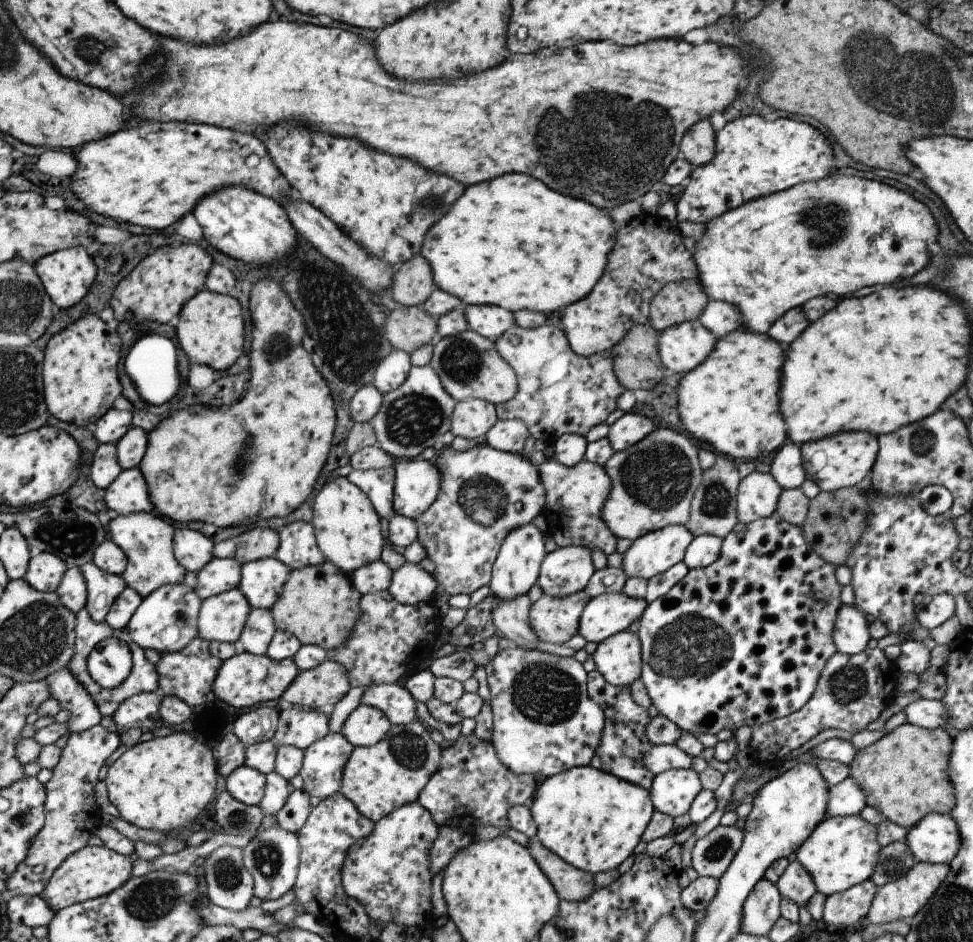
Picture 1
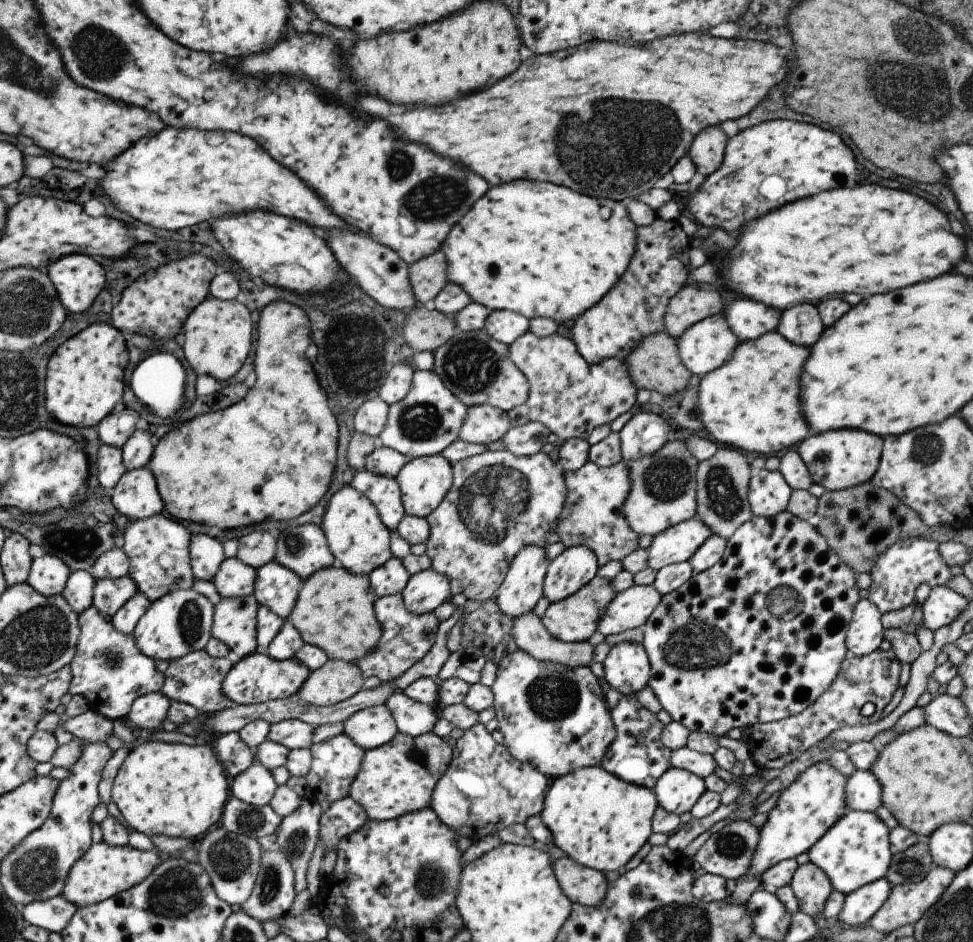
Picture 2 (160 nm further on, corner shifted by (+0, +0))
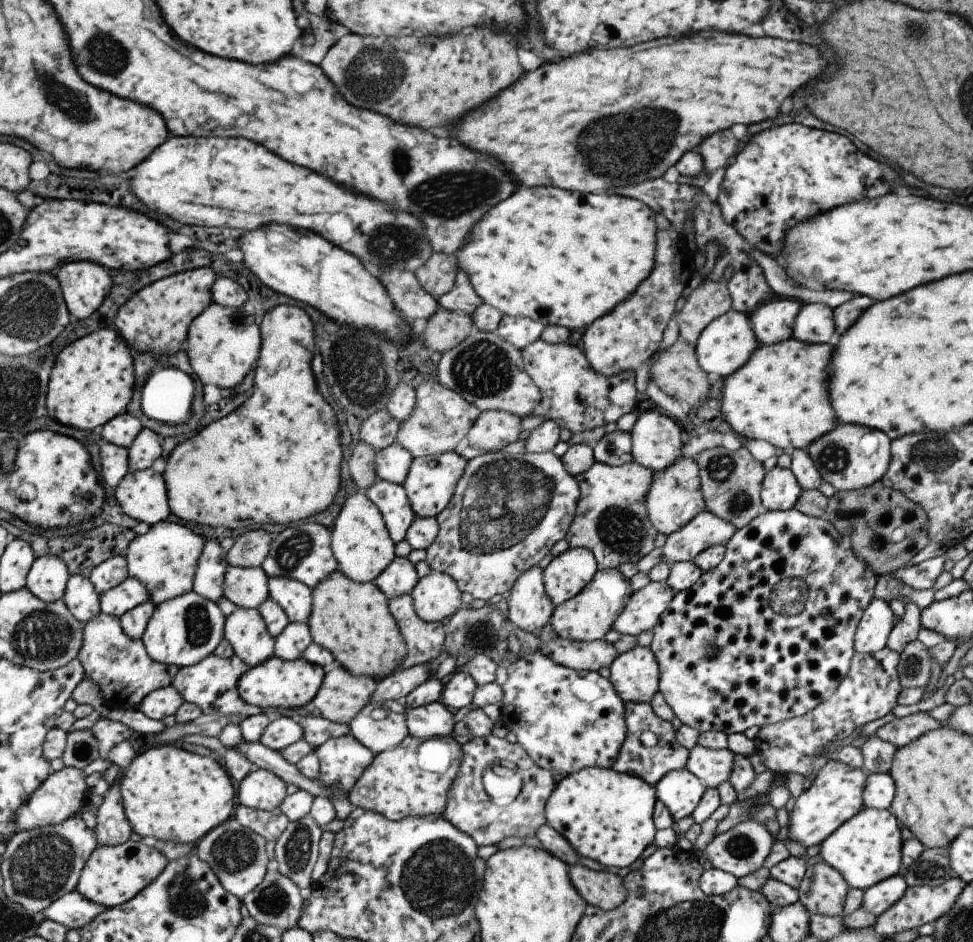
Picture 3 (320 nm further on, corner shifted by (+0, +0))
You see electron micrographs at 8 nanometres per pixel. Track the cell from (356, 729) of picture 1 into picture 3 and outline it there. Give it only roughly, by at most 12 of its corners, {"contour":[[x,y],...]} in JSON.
{"contour":[[368,703],[347,724],[373,755],[396,748],[408,736],[403,703]]}

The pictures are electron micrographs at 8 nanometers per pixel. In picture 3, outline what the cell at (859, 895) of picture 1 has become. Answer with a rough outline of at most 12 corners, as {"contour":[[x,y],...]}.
{"contour":[[894,875],[863,891],[859,908],[877,917],[907,888]]}

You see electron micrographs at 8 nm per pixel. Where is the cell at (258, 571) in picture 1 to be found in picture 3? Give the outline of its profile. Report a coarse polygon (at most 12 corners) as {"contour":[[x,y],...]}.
{"contour":[[267,577],[267,596],[289,623],[307,622],[311,589]]}

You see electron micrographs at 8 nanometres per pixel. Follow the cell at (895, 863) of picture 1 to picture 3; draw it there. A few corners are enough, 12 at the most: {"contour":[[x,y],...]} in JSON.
{"contour":[[924,848],[900,870],[908,887],[954,877],[945,848]]}

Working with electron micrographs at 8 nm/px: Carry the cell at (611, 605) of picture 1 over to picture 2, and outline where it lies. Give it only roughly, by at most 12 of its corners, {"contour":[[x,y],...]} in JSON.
{"contour":[[632,585],[609,600],[595,630],[612,637],[641,627],[661,596]]}

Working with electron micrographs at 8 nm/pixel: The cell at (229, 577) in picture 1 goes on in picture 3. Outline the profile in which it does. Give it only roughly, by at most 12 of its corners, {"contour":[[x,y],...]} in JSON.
{"contour":[[227,564],[223,597],[257,609],[267,598],[260,567]]}

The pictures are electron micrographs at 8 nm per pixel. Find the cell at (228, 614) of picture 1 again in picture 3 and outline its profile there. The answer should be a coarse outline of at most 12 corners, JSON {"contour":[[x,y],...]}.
{"contour":[[256,609],[225,616],[222,638],[248,667],[273,657]]}

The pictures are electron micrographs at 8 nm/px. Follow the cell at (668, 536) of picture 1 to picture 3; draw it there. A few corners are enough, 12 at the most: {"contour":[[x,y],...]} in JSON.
{"contour":[[707,511],[667,535],[661,560],[693,561],[735,528]]}

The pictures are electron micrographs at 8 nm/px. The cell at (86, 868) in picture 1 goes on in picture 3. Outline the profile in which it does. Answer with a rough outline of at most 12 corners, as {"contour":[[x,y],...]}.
{"contour":[[126,841],[97,846],[74,889],[103,908],[153,882],[167,860]]}

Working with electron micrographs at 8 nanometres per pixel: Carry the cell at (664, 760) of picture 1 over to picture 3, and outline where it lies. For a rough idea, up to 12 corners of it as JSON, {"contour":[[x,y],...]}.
{"contour":[[696,745],[684,769],[706,789],[729,781],[733,753]]}

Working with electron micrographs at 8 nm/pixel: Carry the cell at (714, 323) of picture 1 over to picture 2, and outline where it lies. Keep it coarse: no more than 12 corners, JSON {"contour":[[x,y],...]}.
{"contour":[[751,299],[721,314],[740,342],[775,332],[781,312]]}

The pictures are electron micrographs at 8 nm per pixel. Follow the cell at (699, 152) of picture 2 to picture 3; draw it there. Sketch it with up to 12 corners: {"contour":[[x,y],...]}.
{"contour":[[729,130],[701,142],[702,172],[723,168],[742,143]]}

